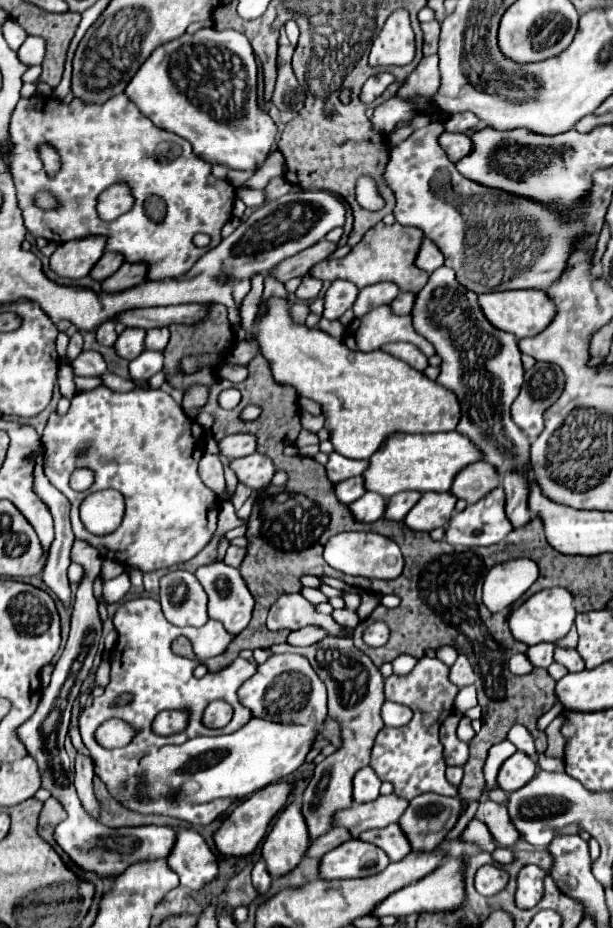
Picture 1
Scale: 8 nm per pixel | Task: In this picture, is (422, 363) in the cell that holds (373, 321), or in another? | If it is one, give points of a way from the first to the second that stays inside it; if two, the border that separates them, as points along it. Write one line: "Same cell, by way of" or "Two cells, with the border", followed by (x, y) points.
Two cells, with the border (381, 349), (381, 347), (384, 347), (386, 344), (389, 343), (407, 342), (410, 344), (415, 344), (429, 358)

